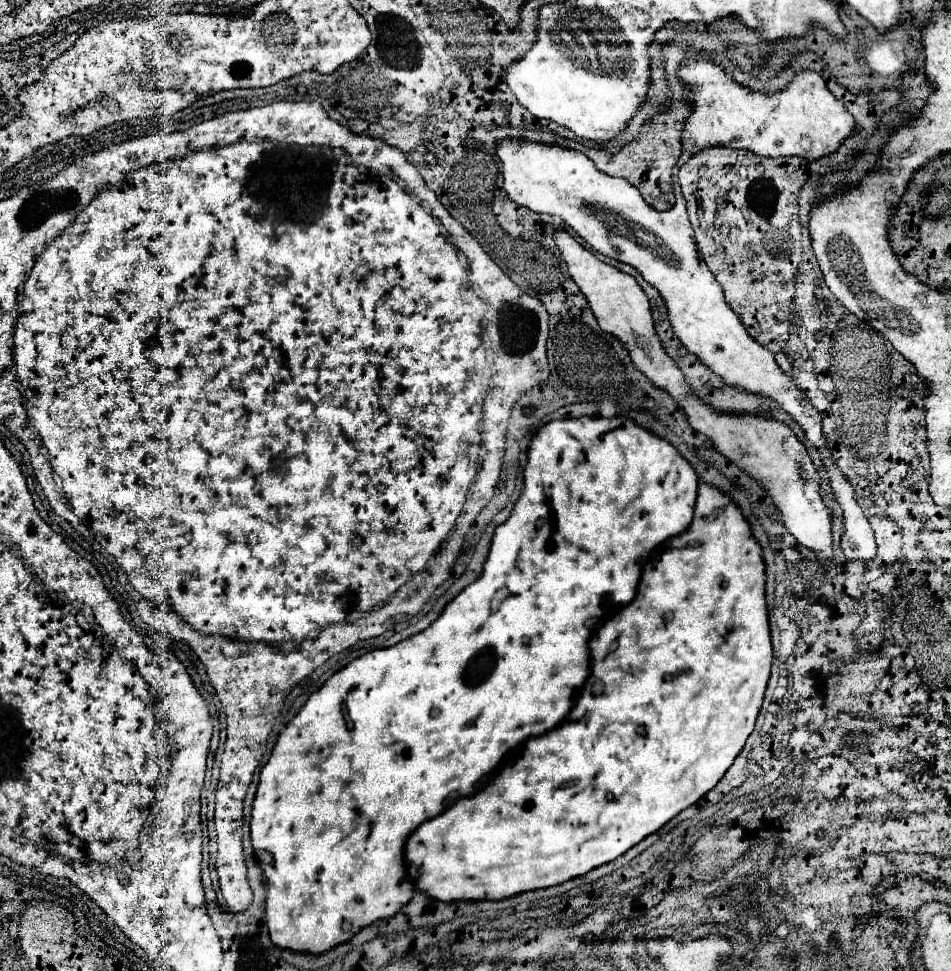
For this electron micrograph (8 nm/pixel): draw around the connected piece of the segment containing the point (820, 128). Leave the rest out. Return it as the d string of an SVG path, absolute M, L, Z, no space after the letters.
M689 57L681 67L687 101L693 105L683 131L683 153L677 167L707 147L745 149L763 157L801 157L807 163L831 155L855 133L855 119L845 105L833 97L821 75L799 73L785 91L761 95L731 81L711 59Z

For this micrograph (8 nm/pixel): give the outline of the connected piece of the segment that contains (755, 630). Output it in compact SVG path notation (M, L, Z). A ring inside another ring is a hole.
M701 483L695 515L691 525L665 541L661 549L645 563L639 591L631 603L627 603L621 611L617 611L607 623L603 623L589 641L591 653L591 675L581 687L579 697L575 699L573 709L569 711L563 723L539 737L527 739L521 755L517 757L511 767L501 769L501 773L479 793L471 797L461 797L455 805L439 813L437 817L425 821L411 833L405 843L405 863L407 863L407 877L415 885L417 891L425 893L435 901L499 901L507 899L525 891L545 889L579 875L589 873L591 869L605 865L633 845L637 845L647 835L659 831L669 819L679 815L689 805L697 803L707 791L711 791L725 771L733 765L735 757L741 753L747 737L755 727L755 719L759 715L763 695L767 689L767 679L771 673L773 661L773 647L771 647L771 631L769 631L769 613L765 603L765 557L763 549L753 537L751 525L741 513L739 505L727 497L719 487Z

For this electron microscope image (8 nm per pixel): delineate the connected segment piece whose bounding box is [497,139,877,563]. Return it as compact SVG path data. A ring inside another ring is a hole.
M505 139L497 145L497 155L503 161L505 191L515 203L533 209L535 213L559 217L597 253L635 267L643 279L665 299L675 335L691 353L695 353L723 381L743 387L745 391L761 393L777 401L795 417L795 421L805 429L807 439L817 445L823 465L829 473L831 489L837 497L837 503L841 505L845 523L841 547L845 557L849 561L861 563L873 561L877 557L873 529L855 501L855 491L849 479L837 469L835 457L827 449L821 431L821 413L811 405L795 381L781 371L773 353L747 333L737 313L729 307L721 285L699 257L693 241L693 229L687 219L687 209L679 205L663 213L651 209L631 183L619 177L603 175L597 171L591 159L579 151L533 141Z

